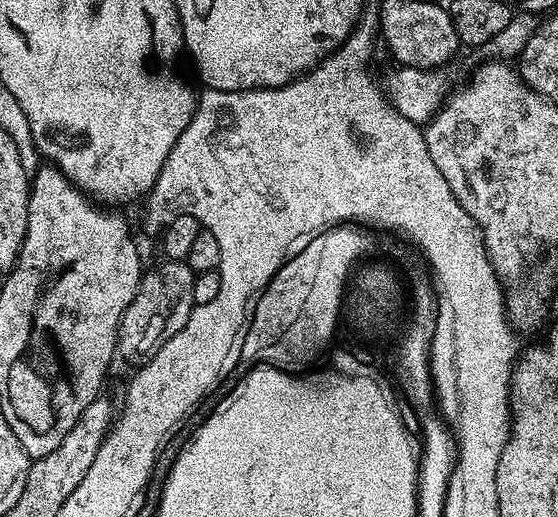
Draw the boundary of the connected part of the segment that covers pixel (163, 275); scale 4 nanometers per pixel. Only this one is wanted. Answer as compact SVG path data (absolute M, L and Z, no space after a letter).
M162 260L155 270L147 269L142 276L142 283L132 296L132 304L124 312L118 329L118 348L116 351L119 359L131 362L131 367L143 366L184 324L188 324L188 316L193 312L195 305L192 300L192 284L195 273L186 265L185 261L172 262Z

